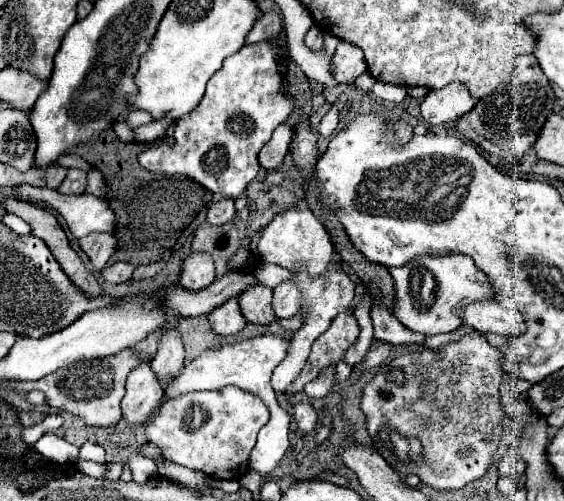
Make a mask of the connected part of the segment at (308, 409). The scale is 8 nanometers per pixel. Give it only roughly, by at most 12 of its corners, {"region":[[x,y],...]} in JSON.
{"region":[[308,402],[294,404],[294,420],[302,432],[316,426],[318,414]]}

